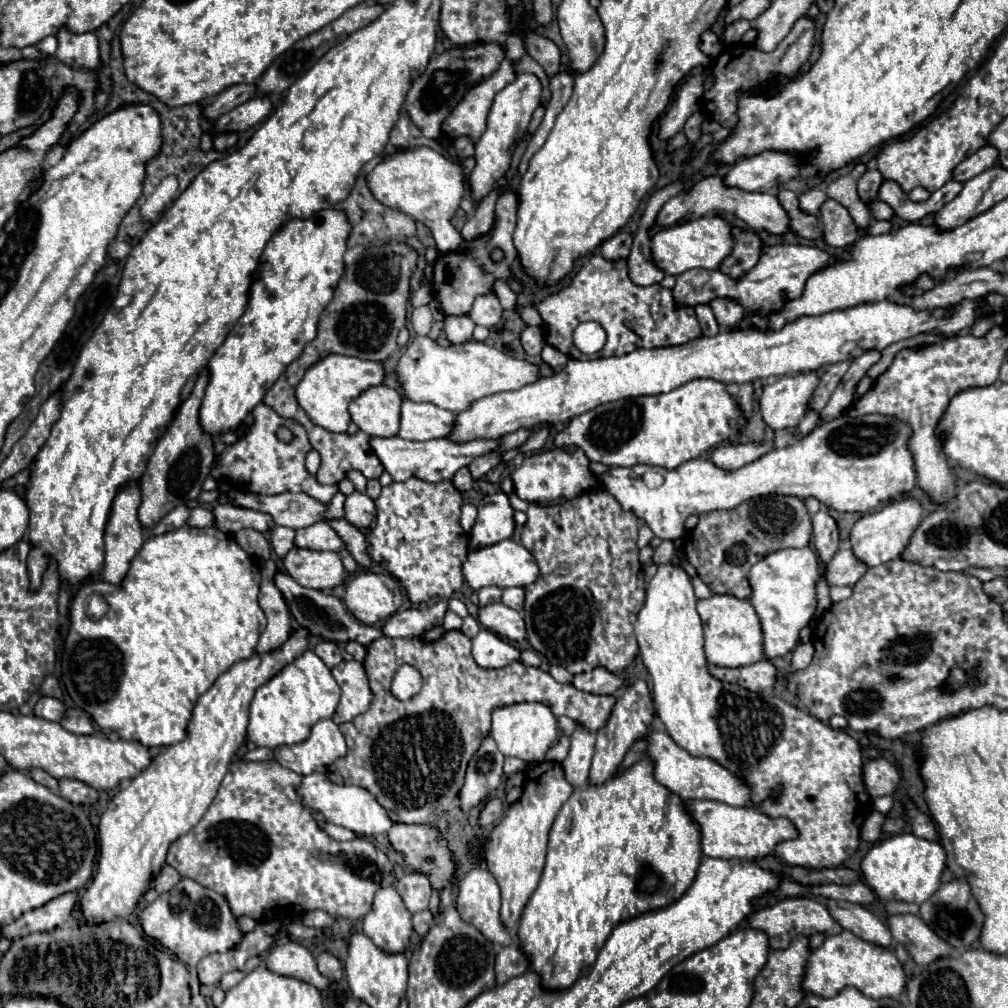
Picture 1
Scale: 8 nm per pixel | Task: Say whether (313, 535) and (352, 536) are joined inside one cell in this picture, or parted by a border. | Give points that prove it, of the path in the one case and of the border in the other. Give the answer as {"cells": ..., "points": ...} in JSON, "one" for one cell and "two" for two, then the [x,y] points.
{"cells":"two","points":[[327,522],[338,533],[338,536],[340,536],[340,538],[344,540],[345,548]]}

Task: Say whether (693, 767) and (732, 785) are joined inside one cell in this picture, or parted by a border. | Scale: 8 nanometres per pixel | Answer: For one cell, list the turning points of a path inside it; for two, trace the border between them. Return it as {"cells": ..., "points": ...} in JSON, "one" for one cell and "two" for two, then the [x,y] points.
{"cells":"one","points":[[699,765]]}

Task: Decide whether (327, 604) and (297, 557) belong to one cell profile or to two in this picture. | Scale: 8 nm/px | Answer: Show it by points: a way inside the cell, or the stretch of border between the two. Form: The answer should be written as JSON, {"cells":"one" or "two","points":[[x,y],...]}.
{"cells":"two","points":[[281,569],[292,576],[304,588],[334,592]]}

